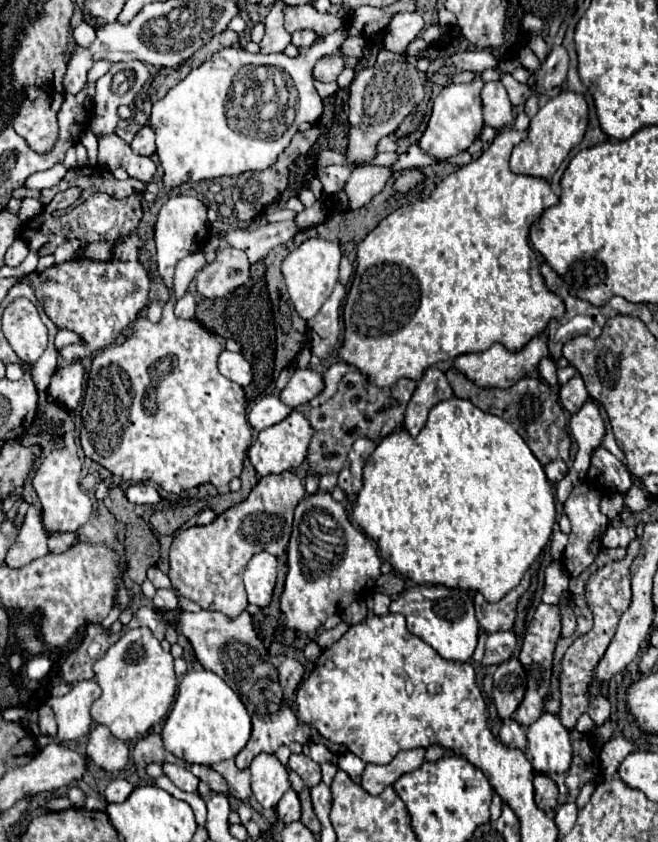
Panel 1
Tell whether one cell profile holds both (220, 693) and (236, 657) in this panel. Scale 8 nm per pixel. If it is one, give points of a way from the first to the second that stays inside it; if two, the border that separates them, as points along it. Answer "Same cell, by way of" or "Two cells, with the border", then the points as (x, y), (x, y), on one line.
Two cells, with the border (200, 668), (213, 671), (216, 675), (222, 677), (234, 690), (234, 693), (238, 694), (238, 697), (240, 697), (250, 714), (252, 724), (250, 739)

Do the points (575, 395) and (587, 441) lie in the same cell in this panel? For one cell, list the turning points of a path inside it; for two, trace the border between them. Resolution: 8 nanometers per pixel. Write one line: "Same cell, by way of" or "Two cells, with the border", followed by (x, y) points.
Two cells, with the border (569, 415), (576, 414), (586, 404), (586, 401), (589, 401), (590, 399)

